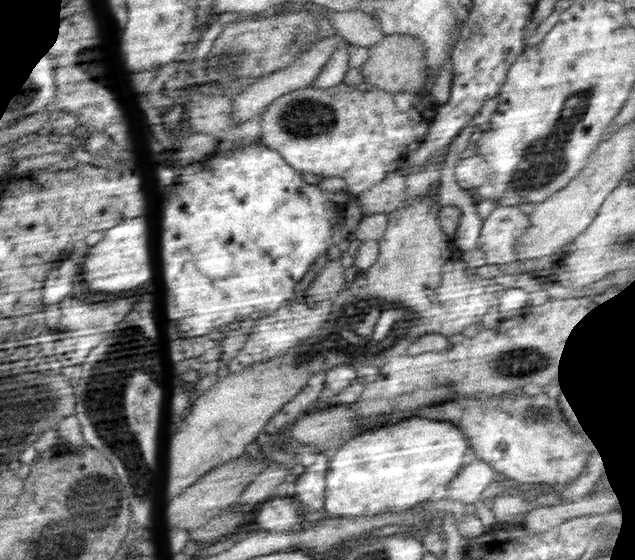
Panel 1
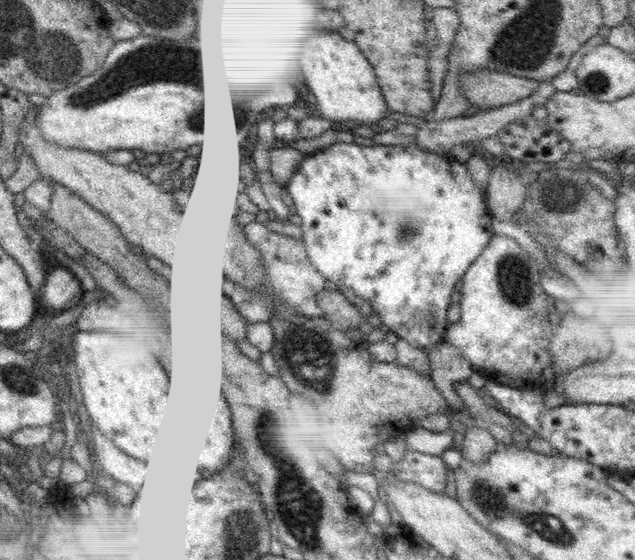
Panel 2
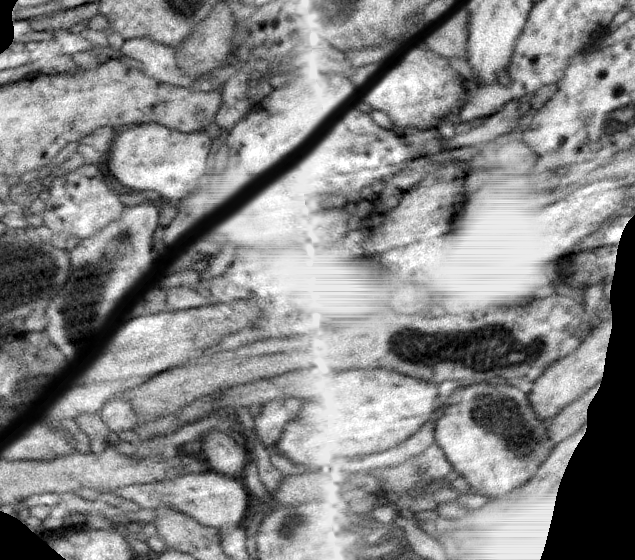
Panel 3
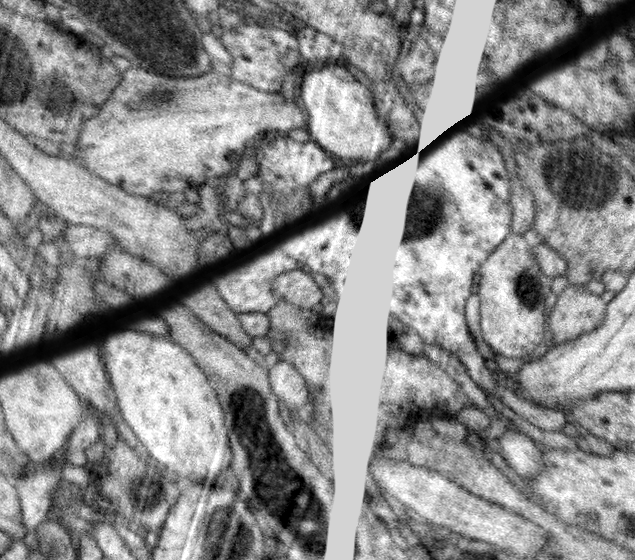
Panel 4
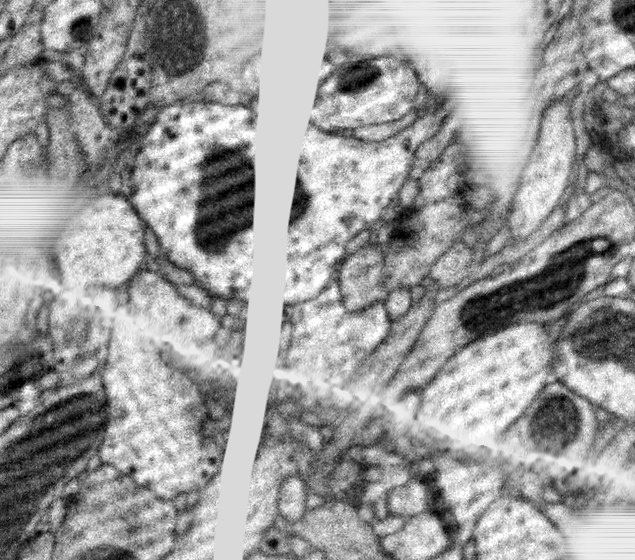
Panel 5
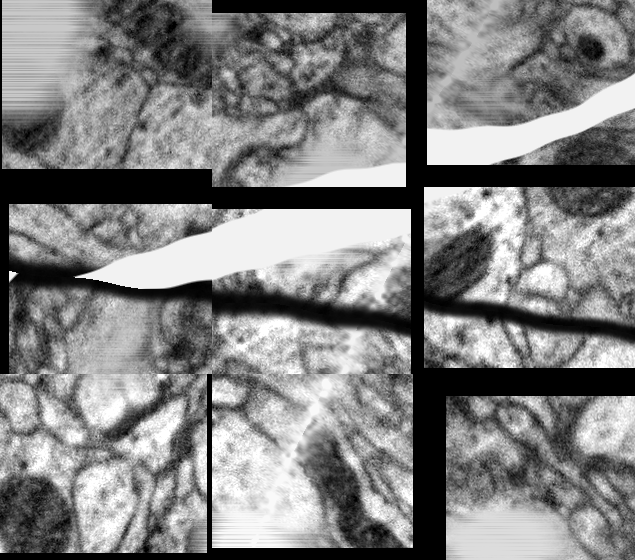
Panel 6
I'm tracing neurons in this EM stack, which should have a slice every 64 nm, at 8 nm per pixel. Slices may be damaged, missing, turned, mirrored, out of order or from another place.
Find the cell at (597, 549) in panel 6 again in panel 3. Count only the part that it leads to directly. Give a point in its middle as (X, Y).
(514, 157)

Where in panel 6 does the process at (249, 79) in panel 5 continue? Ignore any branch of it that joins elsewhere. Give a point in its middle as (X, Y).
(549, 279)

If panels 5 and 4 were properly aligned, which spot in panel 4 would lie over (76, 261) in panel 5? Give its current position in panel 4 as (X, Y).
(333, 94)

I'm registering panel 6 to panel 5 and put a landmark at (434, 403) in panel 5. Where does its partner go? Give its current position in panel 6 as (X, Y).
(226, 420)

